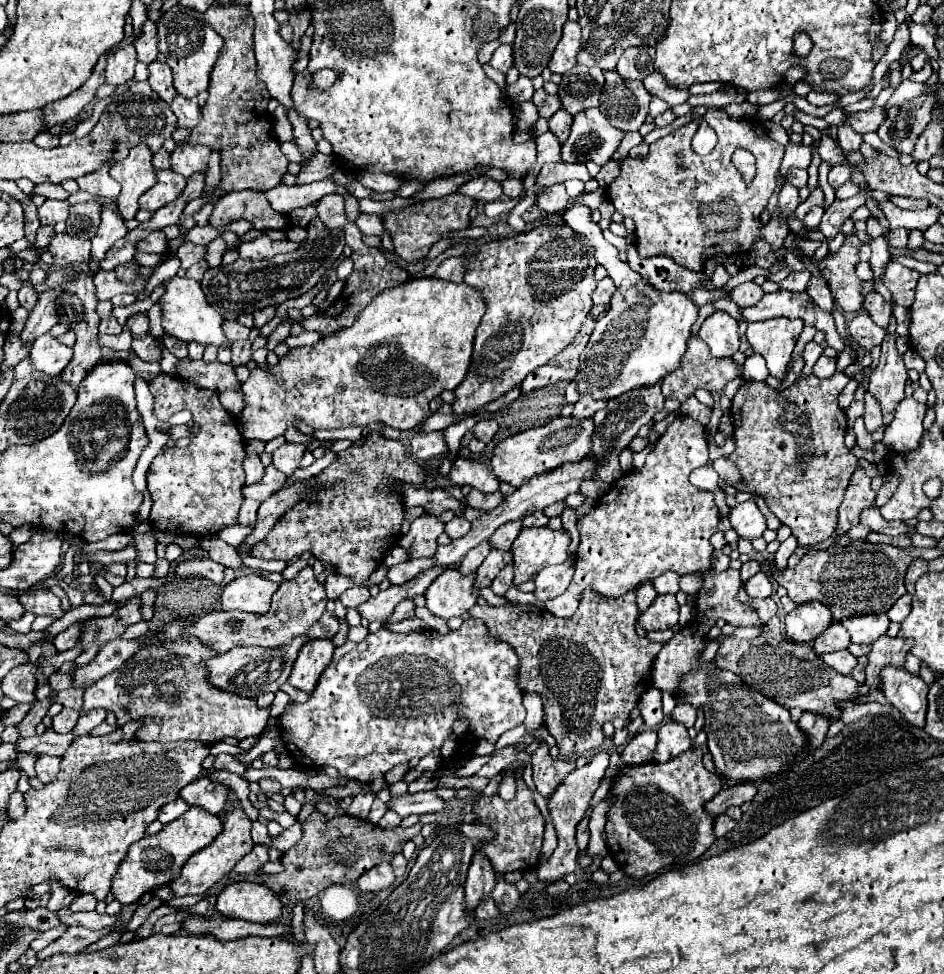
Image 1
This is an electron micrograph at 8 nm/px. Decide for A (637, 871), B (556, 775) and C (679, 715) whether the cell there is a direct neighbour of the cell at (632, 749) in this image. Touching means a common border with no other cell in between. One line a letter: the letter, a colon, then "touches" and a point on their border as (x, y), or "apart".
A: touches (638, 765)
B: apart
C: apart

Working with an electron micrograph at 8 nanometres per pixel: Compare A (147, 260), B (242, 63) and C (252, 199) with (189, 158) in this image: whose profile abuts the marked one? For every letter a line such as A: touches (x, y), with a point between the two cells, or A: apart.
A: apart
B: touches (199, 144)
C: apart

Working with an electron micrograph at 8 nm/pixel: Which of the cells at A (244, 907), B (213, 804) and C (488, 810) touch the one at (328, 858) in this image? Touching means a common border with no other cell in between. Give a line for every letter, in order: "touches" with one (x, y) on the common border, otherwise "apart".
A: touches (276, 893)
B: apart
C: apart

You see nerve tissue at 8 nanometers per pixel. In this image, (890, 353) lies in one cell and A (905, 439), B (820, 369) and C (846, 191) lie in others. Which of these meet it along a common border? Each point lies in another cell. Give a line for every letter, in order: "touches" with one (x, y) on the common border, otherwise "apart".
A: touches (894, 411)
B: apart
C: apart

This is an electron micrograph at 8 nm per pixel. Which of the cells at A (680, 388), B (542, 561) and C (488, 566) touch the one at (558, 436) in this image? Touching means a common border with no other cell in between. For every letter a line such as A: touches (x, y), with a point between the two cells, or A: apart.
A: apart
B: apart
C: apart

